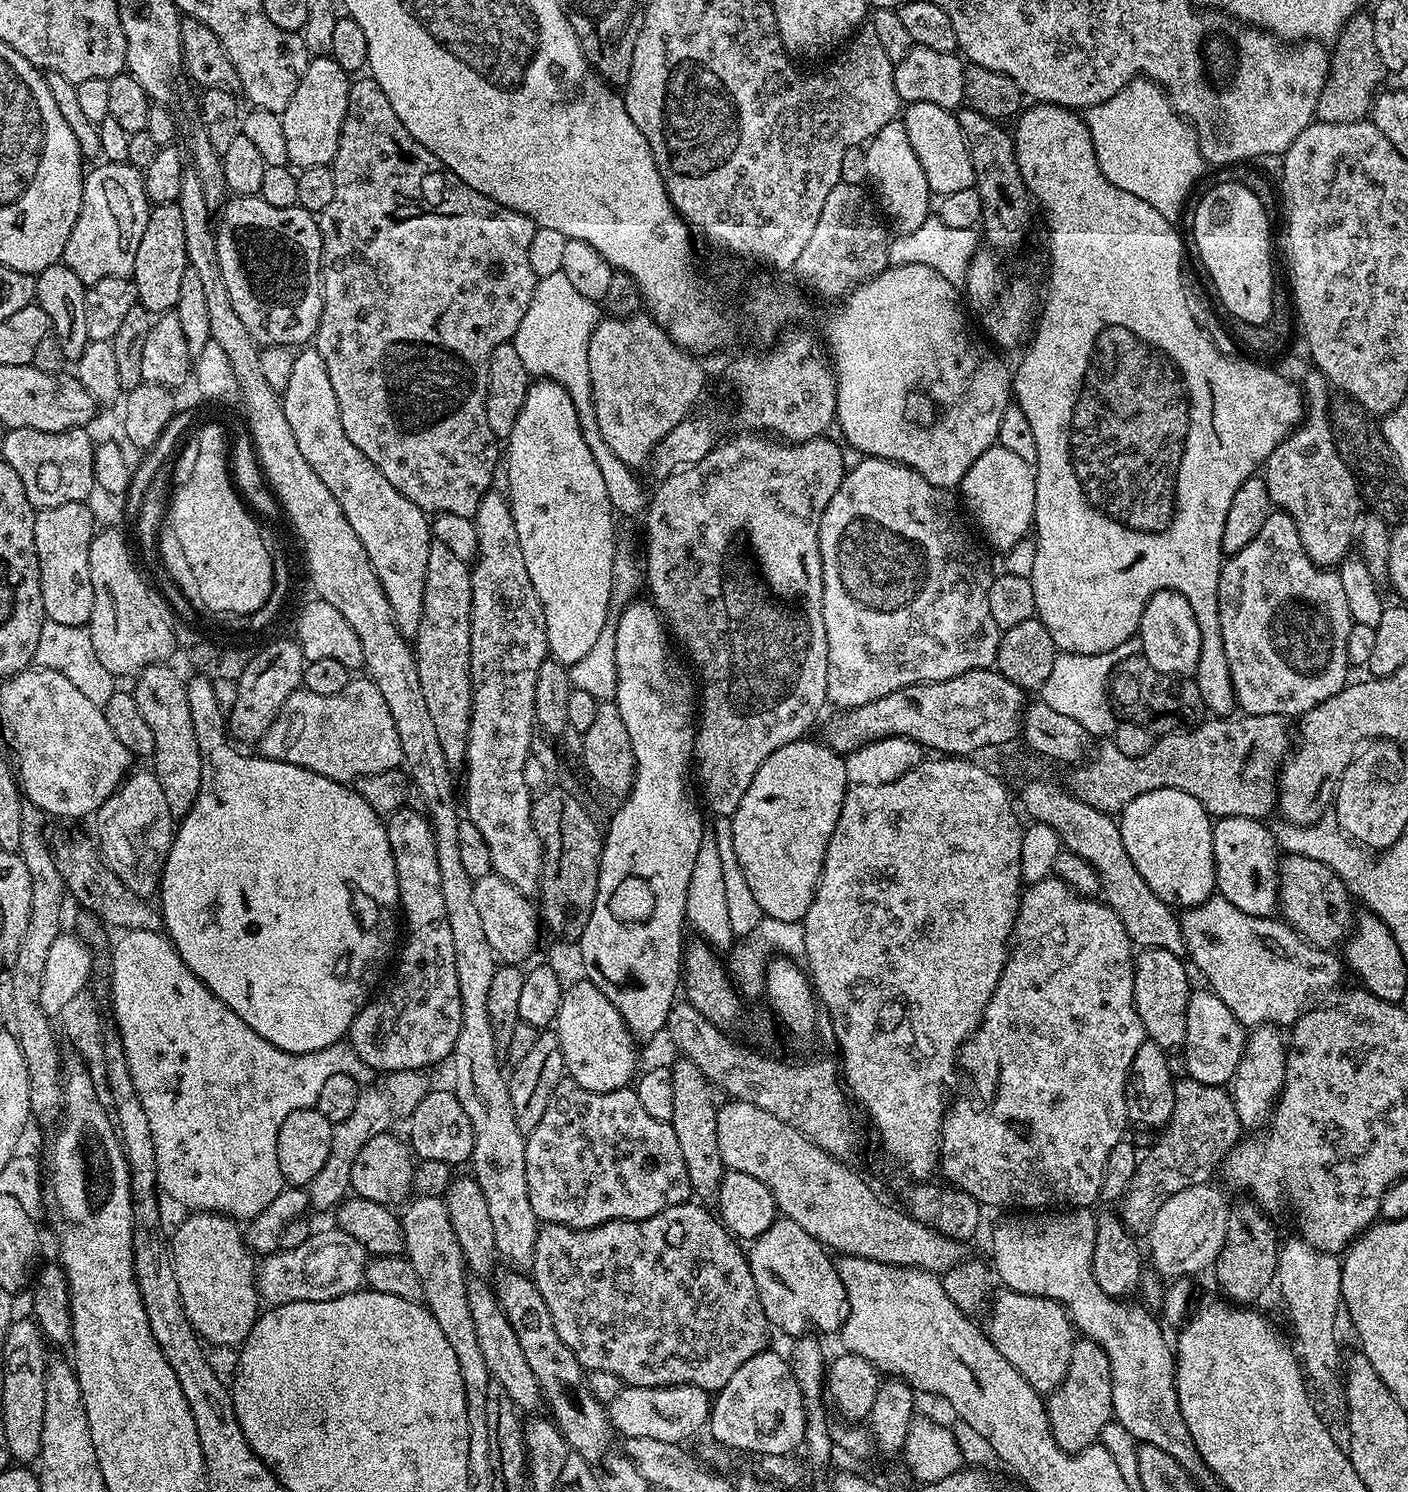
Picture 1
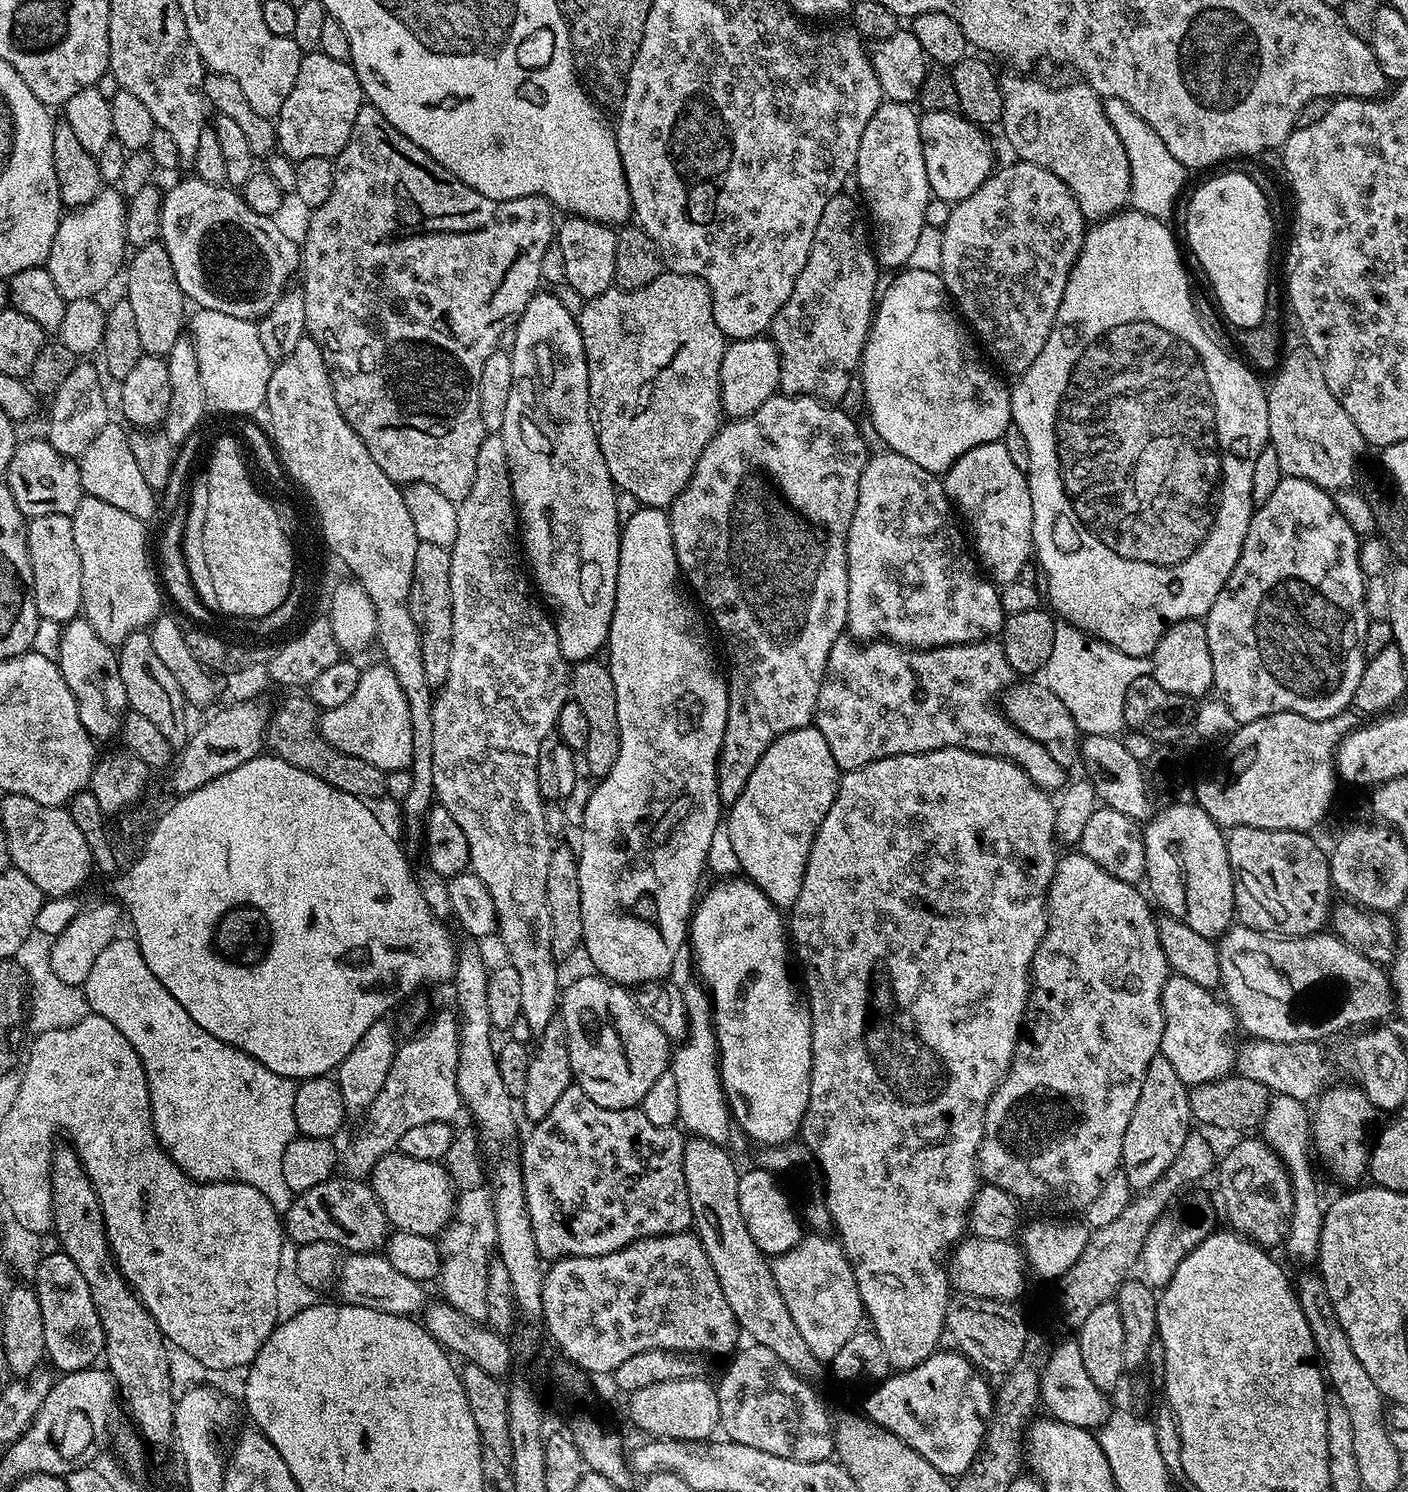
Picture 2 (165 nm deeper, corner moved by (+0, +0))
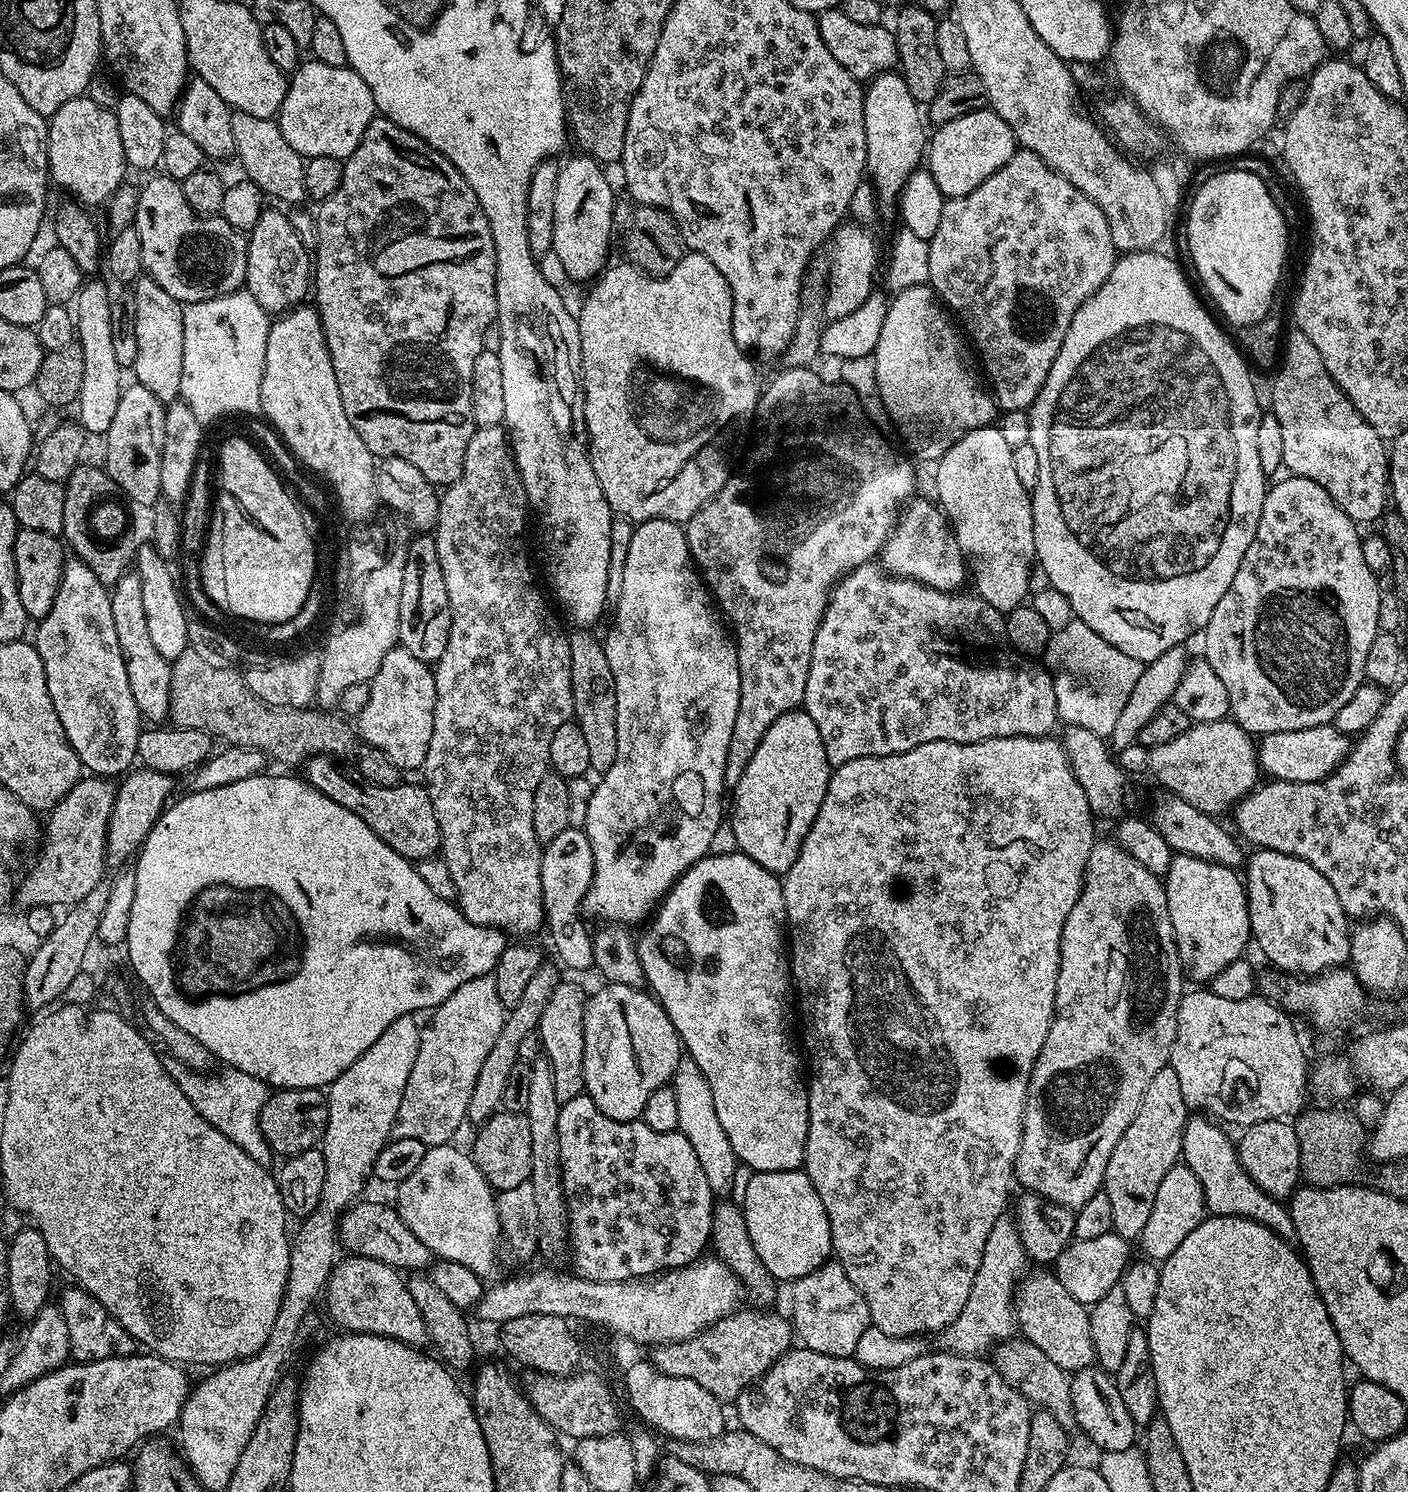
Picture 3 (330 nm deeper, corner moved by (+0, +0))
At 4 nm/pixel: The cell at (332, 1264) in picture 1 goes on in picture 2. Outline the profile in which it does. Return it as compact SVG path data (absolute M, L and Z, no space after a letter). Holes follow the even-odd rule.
M354 1252L345 1255L338 1264L338 1275L334 1289L341 1301L354 1306L366 1306L370 1310L382 1310L386 1314L415 1317L423 1313L426 1297L425 1285L414 1278L406 1278L399 1270L390 1266L387 1255L370 1252Z

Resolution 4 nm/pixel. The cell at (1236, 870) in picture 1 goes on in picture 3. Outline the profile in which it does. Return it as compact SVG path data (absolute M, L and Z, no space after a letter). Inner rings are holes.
M1256 848L1247 857L1246 869L1242 879L1248 894L1248 913L1250 914L1250 930L1254 944L1269 960L1273 969L1285 974L1295 974L1300 978L1314 978L1331 968L1339 968L1349 963L1350 954L1350 918L1342 910L1342 902L1338 902L1338 894L1334 894L1334 886L1326 882L1310 862L1302 858L1294 858L1290 854L1282 854L1278 850Z

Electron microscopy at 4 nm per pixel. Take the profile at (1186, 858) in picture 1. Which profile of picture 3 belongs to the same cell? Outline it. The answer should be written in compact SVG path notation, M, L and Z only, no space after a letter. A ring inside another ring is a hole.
M1173 855L1170 870L1162 878L1166 890L1166 906L1170 910L1170 926L1174 926L1174 938L1178 946L1180 964L1187 979L1211 982L1230 962L1245 955L1244 947L1252 940L1248 894L1241 873L1235 868L1215 864L1213 860L1203 860L1193 856Z

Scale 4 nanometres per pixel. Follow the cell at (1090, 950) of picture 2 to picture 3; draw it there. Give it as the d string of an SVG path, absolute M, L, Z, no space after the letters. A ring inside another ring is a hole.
M1097 839L1096 845L1090 850L1090 858L1086 862L1084 871L1084 885L1078 894L1078 902L1074 902L1074 910L1070 910L1062 926L1054 1014L1050 1022L1050 1030L1046 1034L1046 1042L1042 1042L1042 1050L1034 1062L1028 1079L1028 1097L1022 1122L1022 1142L1014 1165L1014 1180L1017 1185L1021 1184L1021 1189L1041 1196L1050 1204L1061 1204L1063 1208L1073 1210L1090 1202L1090 1198L1094 1198L1094 1194L1101 1191L1106 1174L1106 1162L1110 1162L1110 1154L1114 1154L1114 1146L1118 1146L1118 1138L1126 1134L1126 1126L1134 1122L1134 1114L1138 1114L1138 1106L1142 1106L1142 1094L1146 1094L1146 1086L1150 1086L1150 1081L1153 1080L1154 1074L1158 1074L1158 1070L1169 1067L1174 1038L1178 1030L1178 1006L1186 991L1186 973L1180 964L1178 946L1174 938L1174 926L1170 926L1170 910L1166 906L1163 879L1150 874L1150 870L1146 870L1142 862L1130 858L1130 854L1126 854L1126 850L1122 850L1119 844L1111 839L1108 840Z

